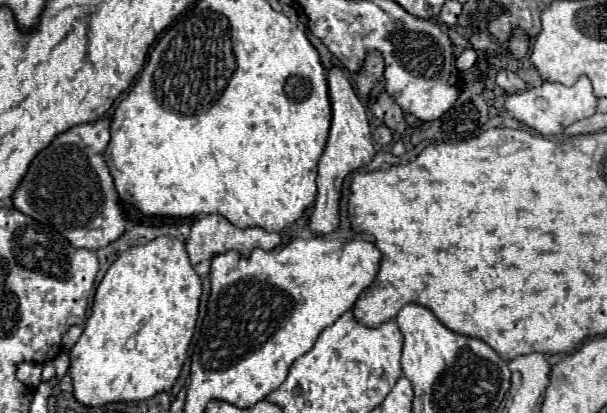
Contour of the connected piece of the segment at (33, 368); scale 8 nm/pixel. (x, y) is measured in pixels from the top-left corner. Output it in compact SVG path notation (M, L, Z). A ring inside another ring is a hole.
M20 363L16 367L16 377L30 389L38 387L42 375L42 365L40 363Z

